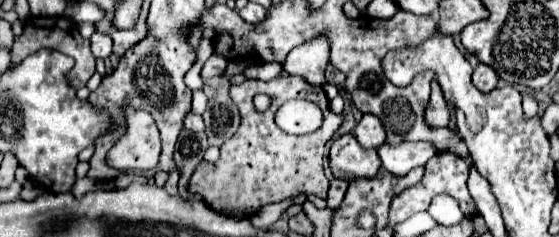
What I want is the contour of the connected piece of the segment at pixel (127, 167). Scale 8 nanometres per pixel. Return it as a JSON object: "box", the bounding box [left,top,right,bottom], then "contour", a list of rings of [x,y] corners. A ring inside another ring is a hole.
{"box":[107,108,161,172],"contour":[[[125,108],[125,112],[127,132],[109,150],[107,164],[119,172],[151,170],[159,162],[161,154],[157,124],[149,112],[131,108]]]}

